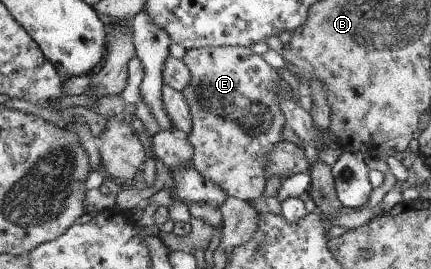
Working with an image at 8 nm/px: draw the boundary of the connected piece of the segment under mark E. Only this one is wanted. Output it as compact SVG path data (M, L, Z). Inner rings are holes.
M244 46L192 48L186 50L181 60L190 71L190 83L181 94L189 105L192 118L192 133L186 139L193 147L193 166L204 179L216 183L216 187L222 187L228 198L232 196L250 202L262 197L267 181L268 155L283 140L285 125L274 89L287 83L261 55Z

